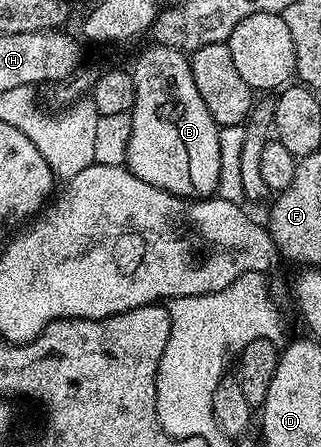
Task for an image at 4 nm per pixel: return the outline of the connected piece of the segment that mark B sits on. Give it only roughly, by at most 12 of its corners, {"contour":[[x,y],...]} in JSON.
{"contour":[[190,59],[135,60],[125,167],[187,200],[216,195],[221,128]]}

